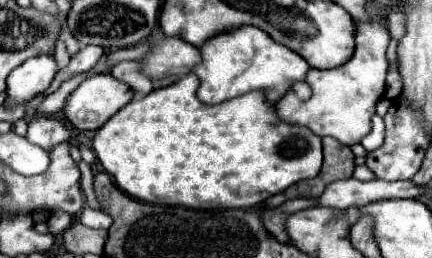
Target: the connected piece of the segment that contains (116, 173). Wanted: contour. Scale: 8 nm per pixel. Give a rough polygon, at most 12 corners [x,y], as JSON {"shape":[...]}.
{"shape":[[262,90],[134,98],[92,148],[150,204],[247,209],[318,176]]}

